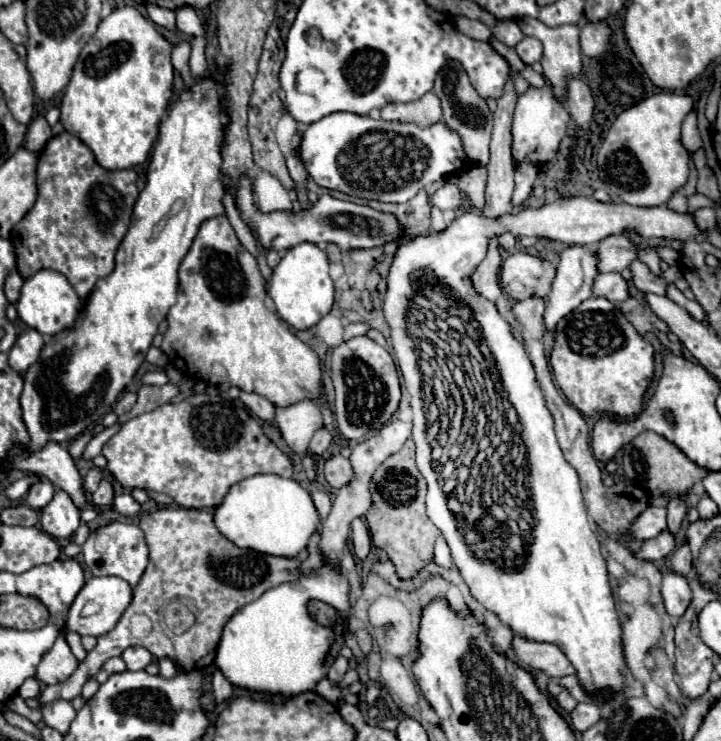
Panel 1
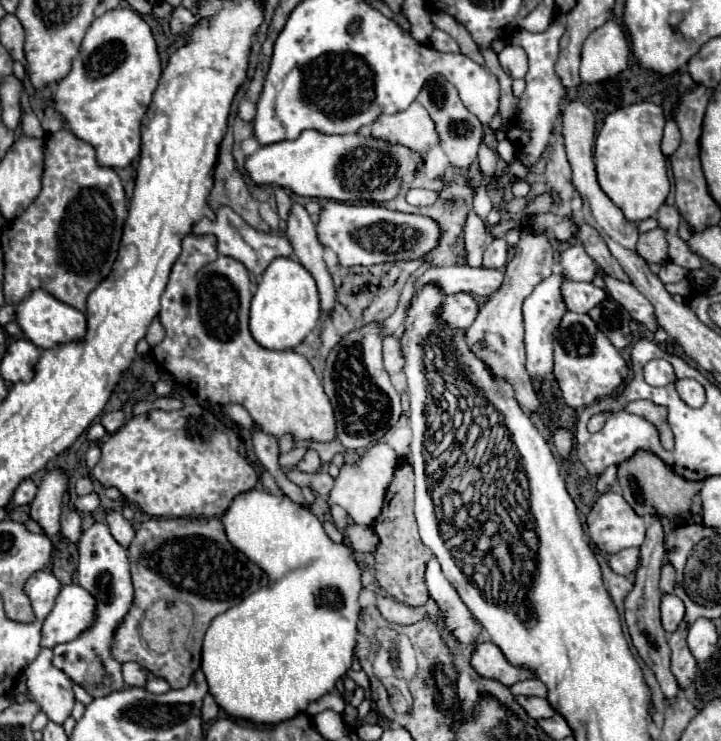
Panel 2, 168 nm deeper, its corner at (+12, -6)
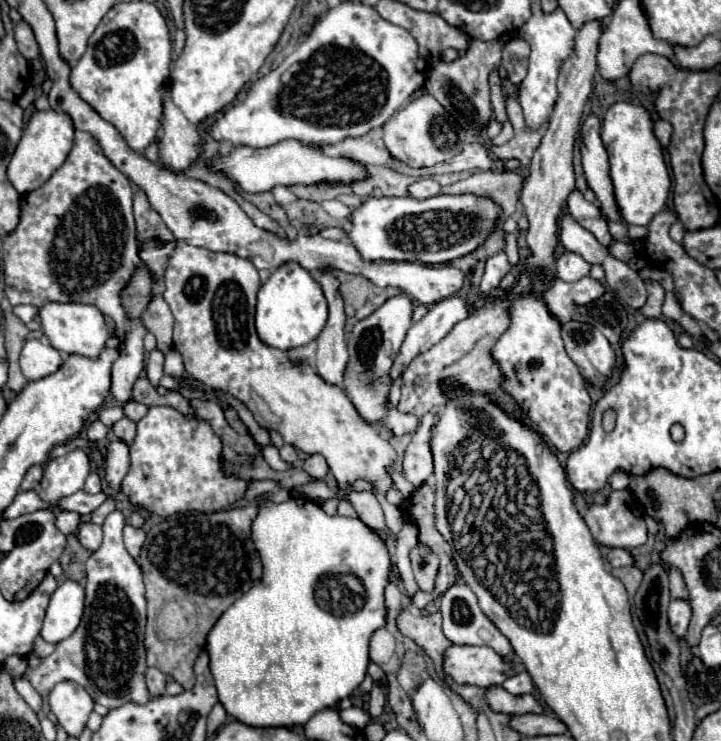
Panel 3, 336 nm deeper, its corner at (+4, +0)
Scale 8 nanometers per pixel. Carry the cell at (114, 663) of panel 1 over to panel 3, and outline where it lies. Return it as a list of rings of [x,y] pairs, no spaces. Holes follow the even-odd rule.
[[[112,511],[102,525],[102,545],[86,561],[86,609],[80,627],[68,639],[60,641],[56,651],[48,655],[36,669],[24,673],[24,677],[28,677],[42,697],[48,695],[58,681],[72,679],[80,683],[94,701],[108,709],[128,701],[146,703],[150,699],[144,683],[146,589],[138,563],[128,555],[122,543],[124,523],[124,515],[120,511]]]

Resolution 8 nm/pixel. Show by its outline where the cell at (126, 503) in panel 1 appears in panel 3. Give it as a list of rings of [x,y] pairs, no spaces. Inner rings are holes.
[[[126,523],[126,527],[124,527],[124,545],[126,545],[128,553],[134,559],[138,559],[138,553],[140,553],[140,547],[142,547],[144,539],[146,539],[144,529],[138,529],[138,527],[132,527],[130,523]]]

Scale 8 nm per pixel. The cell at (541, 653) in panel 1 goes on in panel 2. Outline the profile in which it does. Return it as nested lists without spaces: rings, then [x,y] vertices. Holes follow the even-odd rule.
[[[494,643],[476,645],[476,649],[472,653],[472,659],[470,659],[470,665],[474,667],[474,671],[480,677],[496,679],[496,681],[500,681],[504,685],[514,685],[514,683],[524,681],[524,679],[534,679],[534,675],[530,671],[512,667],[506,661],[504,653]]]

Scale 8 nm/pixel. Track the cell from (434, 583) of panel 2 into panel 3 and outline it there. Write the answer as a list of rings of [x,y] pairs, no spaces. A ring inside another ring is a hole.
[[[456,581],[454,585],[448,587],[448,591],[442,595],[440,599],[440,613],[442,613],[442,629],[444,635],[454,643],[454,645],[488,645],[494,651],[498,651],[504,659],[514,659],[510,641],[494,627],[494,623],[482,613],[482,609],[478,607],[476,595],[470,591],[470,587],[462,581]]]

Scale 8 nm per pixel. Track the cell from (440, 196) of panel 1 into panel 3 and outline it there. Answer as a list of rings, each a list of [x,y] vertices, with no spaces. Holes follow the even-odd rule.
[[[430,177],[418,179],[418,181],[412,183],[410,189],[408,189],[408,195],[414,197],[414,199],[428,199],[428,197],[434,197],[434,195],[438,195],[438,193],[440,193],[440,185],[438,185],[434,179],[430,179]]]

